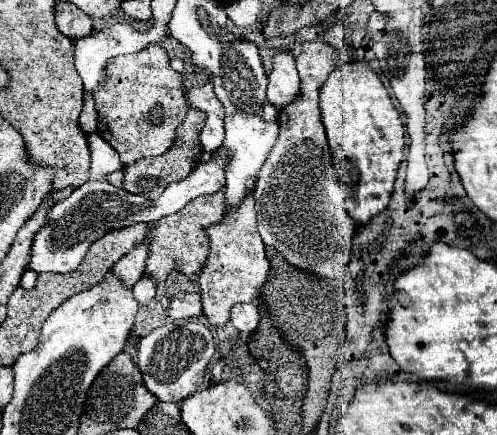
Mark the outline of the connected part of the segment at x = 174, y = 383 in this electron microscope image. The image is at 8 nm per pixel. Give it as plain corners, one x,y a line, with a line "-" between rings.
187,323
183,327
177,325
161,325
153,329
149,335
139,339
139,359
137,365
141,369
145,387
159,401
183,401
193,395
203,383
205,369
215,353
215,341
207,325

